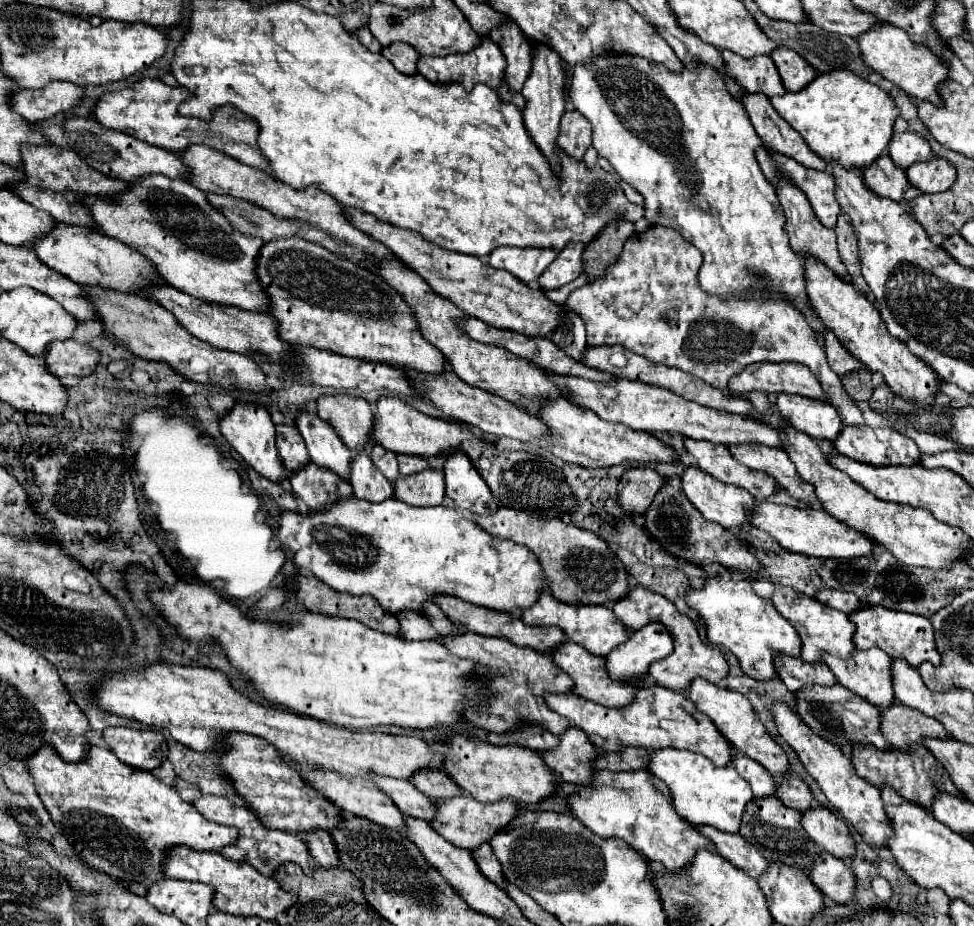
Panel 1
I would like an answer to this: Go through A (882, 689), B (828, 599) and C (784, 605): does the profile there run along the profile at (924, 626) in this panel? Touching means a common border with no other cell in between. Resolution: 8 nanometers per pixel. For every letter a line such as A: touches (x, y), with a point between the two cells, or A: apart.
A: touches (877, 648)
B: touches (857, 611)
C: touches (854, 632)

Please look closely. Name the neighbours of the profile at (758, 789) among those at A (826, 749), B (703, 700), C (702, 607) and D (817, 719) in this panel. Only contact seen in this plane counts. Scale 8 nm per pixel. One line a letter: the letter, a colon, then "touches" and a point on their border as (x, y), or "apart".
A: apart
B: touches (757, 762)
C: apart
D: apart

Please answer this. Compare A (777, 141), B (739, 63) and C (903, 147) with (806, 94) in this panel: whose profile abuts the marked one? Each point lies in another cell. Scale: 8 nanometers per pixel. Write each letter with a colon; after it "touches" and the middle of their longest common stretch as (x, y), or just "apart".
A: touches (796, 131)
B: touches (780, 79)
C: touches (890, 140)

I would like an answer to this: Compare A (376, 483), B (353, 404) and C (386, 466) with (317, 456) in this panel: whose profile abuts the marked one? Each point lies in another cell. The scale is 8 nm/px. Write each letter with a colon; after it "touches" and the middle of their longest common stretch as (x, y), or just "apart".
A: touches (351, 469)
B: touches (331, 428)
C: apart

